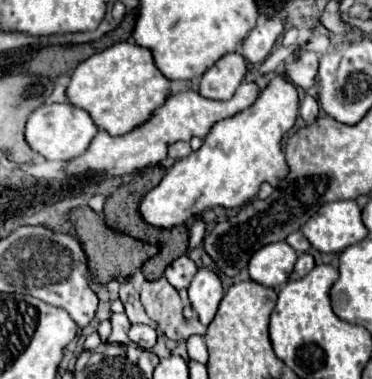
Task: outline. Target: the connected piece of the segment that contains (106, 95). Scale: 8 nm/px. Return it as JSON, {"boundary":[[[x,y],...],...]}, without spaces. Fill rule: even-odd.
{"boundary":[[[122,41],[82,61],[72,73],[66,93],[70,103],[86,109],[98,127],[110,135],[126,135],[152,119],[154,111],[166,103],[172,89],[170,81],[156,67],[150,49]]]}

